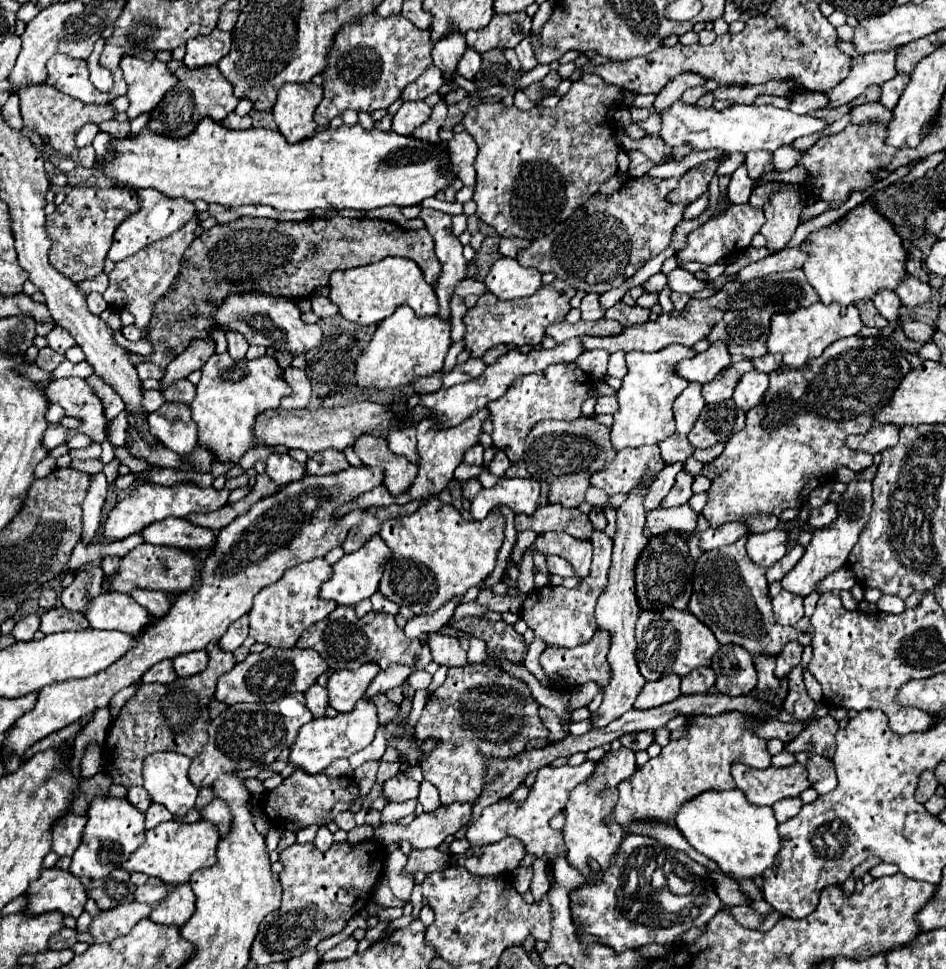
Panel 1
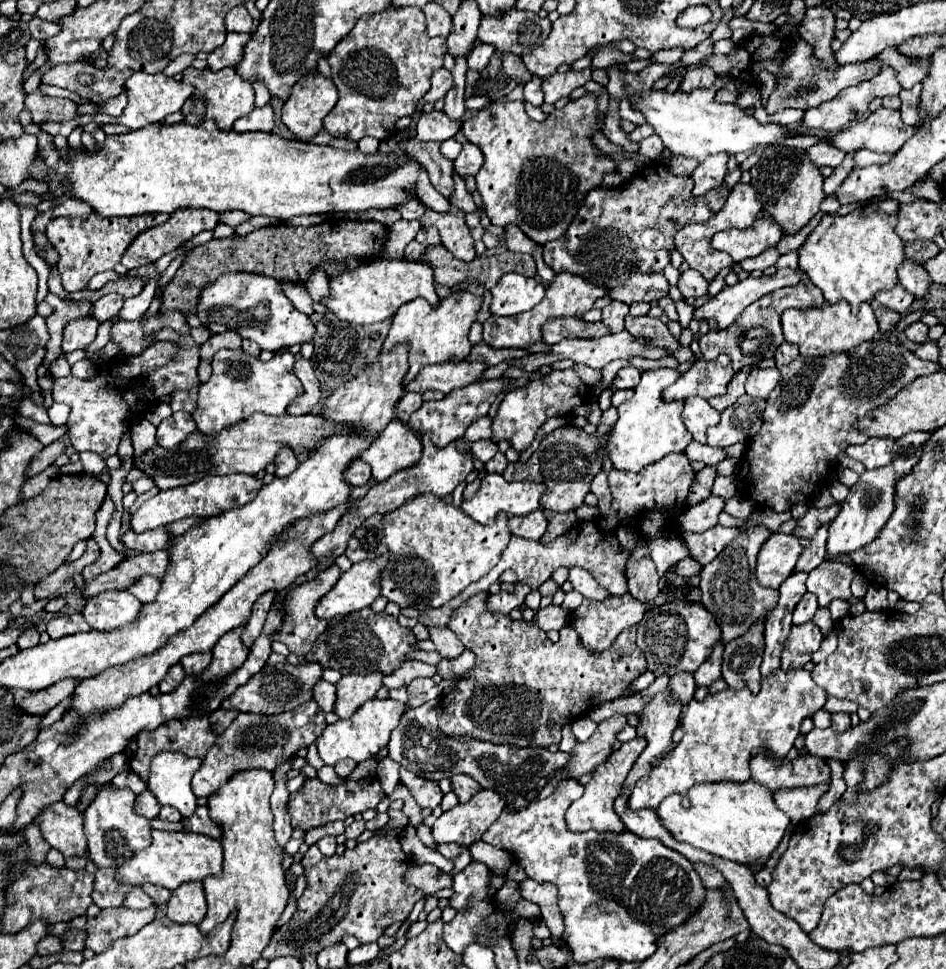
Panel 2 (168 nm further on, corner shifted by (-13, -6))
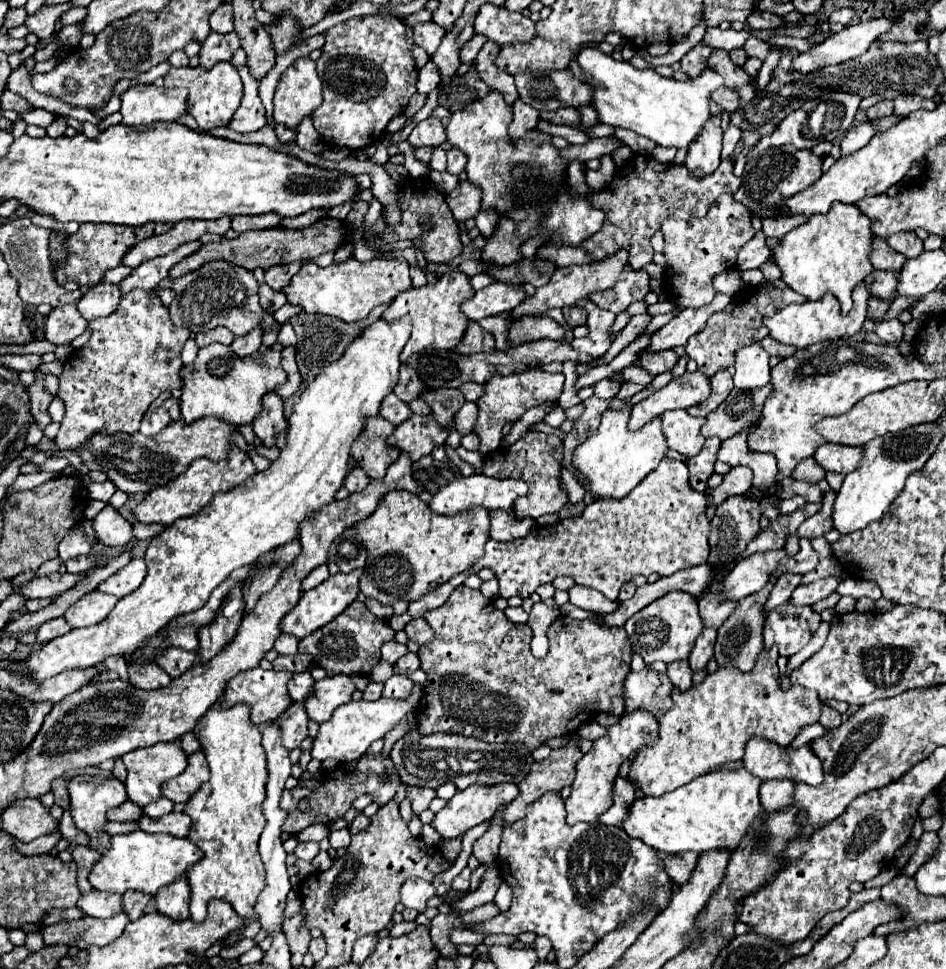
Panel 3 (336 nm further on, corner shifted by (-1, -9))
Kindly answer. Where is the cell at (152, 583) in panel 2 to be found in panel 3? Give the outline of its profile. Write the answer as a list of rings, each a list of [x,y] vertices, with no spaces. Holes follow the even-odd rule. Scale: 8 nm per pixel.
[[[133,557],[129,561],[129,565],[125,565],[121,571],[113,573],[113,577],[105,579],[99,585],[99,591],[111,593],[115,597],[125,597],[125,595],[129,595],[131,591],[135,591],[141,585],[145,575],[147,575],[145,561],[141,557]]]

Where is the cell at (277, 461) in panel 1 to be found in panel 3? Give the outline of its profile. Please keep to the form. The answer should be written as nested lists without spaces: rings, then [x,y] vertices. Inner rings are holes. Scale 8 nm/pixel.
[[[271,391],[261,399],[261,411],[257,419],[253,419],[253,431],[263,441],[265,447],[273,447],[275,435],[279,431],[287,431],[287,419],[283,415],[283,399]]]

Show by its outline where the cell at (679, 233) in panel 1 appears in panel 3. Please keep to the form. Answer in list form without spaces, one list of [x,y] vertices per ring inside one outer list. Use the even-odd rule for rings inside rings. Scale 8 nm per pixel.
[[[721,195],[703,219],[665,219],[661,231],[665,233],[665,291],[675,309],[709,305],[715,297],[713,277],[733,269],[737,251],[755,235],[749,209],[737,203],[731,195]]]

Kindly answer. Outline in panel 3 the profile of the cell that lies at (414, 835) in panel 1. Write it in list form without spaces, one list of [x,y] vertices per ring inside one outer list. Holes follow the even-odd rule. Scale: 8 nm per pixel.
[[[501,783],[501,785],[491,785],[491,787],[485,787],[485,785],[469,785],[467,789],[463,791],[457,791],[453,799],[447,801],[447,805],[435,815],[433,819],[433,827],[439,831],[439,835],[443,839],[455,839],[459,835],[465,835],[467,829],[483,823],[483,821],[491,821],[495,811],[501,807],[501,805],[507,805],[511,803],[515,797],[517,797],[519,789],[515,783]]]

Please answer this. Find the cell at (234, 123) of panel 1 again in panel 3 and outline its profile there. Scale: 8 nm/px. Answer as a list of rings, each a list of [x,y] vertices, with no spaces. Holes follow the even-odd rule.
[[[241,65],[237,67],[241,79],[243,79],[243,99],[241,99],[241,105],[239,109],[235,111],[229,127],[233,131],[239,131],[239,133],[251,133],[251,131],[257,131],[261,129],[267,119],[265,119],[265,107],[257,95],[257,89],[259,89],[259,81],[255,81],[247,67]]]

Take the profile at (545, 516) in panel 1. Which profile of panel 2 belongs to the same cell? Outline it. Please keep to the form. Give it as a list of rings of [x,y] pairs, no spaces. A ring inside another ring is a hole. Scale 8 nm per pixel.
[[[541,508],[527,516],[513,516],[509,518],[509,530],[521,538],[539,540],[547,530],[547,518],[543,516]]]

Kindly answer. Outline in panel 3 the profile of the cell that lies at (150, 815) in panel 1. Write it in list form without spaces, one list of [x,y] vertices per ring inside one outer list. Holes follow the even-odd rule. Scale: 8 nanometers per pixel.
[[[161,797],[161,799],[157,799],[157,801],[153,801],[153,803],[149,803],[149,805],[143,807],[143,813],[147,817],[151,817],[151,819],[157,819],[157,817],[167,815],[171,811],[173,811],[173,801],[169,801],[165,797]]]

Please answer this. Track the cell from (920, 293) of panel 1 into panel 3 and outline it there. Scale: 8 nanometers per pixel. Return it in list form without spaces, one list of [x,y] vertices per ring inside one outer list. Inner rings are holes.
[[[875,237],[871,243],[871,253],[869,253],[869,261],[873,263],[875,269],[883,269],[883,271],[901,271],[903,263],[905,263],[905,255],[893,251],[885,239]]]

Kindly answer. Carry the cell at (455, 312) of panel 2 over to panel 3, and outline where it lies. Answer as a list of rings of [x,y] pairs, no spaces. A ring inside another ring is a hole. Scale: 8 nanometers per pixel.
[[[453,269],[445,275],[441,275],[435,283],[431,285],[423,285],[423,287],[411,287],[409,291],[403,291],[401,295],[397,295],[397,299],[391,301],[391,305],[385,309],[383,319],[387,321],[395,321],[403,315],[411,315],[413,317],[413,335],[407,341],[403,353],[401,353],[401,361],[405,363],[413,353],[433,347],[433,349],[453,349],[463,333],[465,327],[469,323],[469,319],[461,313],[461,303],[467,301],[471,295],[475,293],[475,289],[469,283],[469,275]]]

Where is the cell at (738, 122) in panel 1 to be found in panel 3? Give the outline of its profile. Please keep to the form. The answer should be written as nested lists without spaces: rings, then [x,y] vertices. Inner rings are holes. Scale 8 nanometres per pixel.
[[[585,47],[579,53],[579,67],[583,71],[583,83],[593,87],[593,109],[599,115],[601,123],[609,123],[615,127],[623,127],[623,129],[631,129],[643,137],[653,139],[657,145],[663,147],[689,147],[697,135],[703,129],[703,123],[709,119],[709,98],[715,89],[724,85],[724,79],[715,73],[713,69],[705,69],[699,79],[689,79],[689,81],[677,81],[677,79],[667,79],[659,73],[655,73],[655,69],[635,69],[631,63],[627,61],[615,61],[611,55],[605,55],[601,49],[597,47]]]

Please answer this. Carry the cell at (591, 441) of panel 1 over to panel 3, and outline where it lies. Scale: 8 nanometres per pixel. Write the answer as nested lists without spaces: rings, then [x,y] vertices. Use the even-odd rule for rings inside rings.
[[[527,431],[519,437],[515,445],[499,447],[497,451],[491,451],[483,457],[483,475],[495,475],[495,477],[515,477],[523,479],[529,485],[527,499],[529,507],[525,513],[515,513],[517,519],[531,517],[537,519],[539,515],[557,513],[567,503],[567,493],[559,487],[559,471],[563,461],[563,443],[557,435],[547,435],[541,431]]]

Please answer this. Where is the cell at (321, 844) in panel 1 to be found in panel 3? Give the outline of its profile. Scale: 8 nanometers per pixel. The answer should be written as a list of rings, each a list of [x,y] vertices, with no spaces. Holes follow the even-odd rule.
[[[307,841],[307,843],[299,843],[293,851],[293,855],[301,861],[313,861],[313,857],[319,853],[319,843],[317,841]]]

